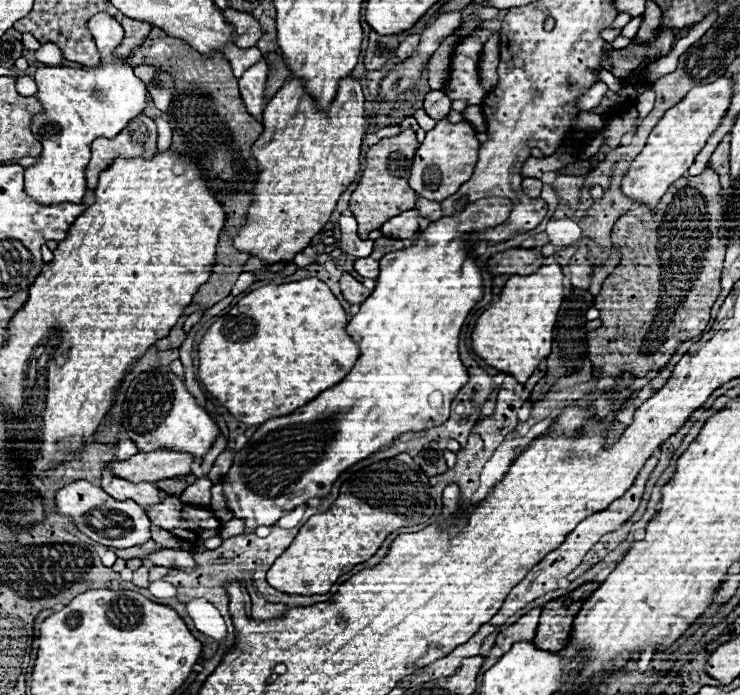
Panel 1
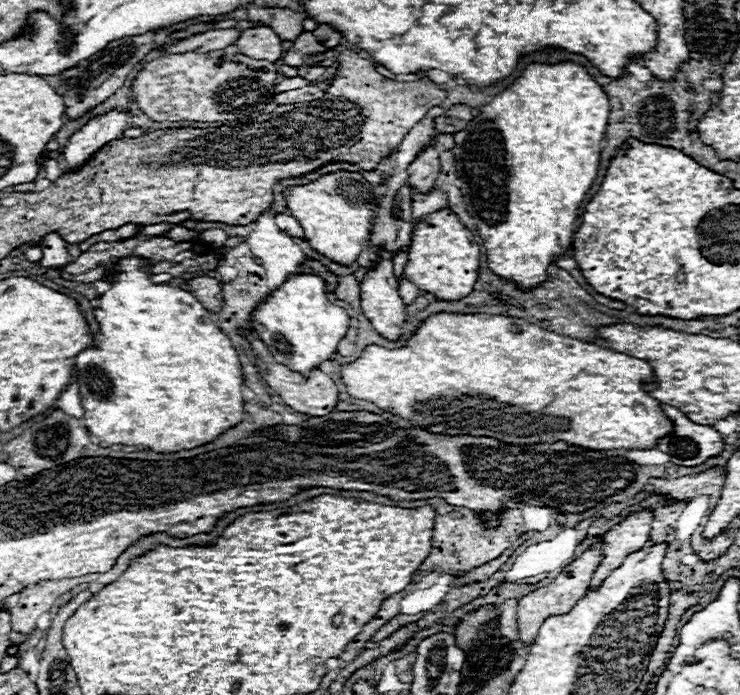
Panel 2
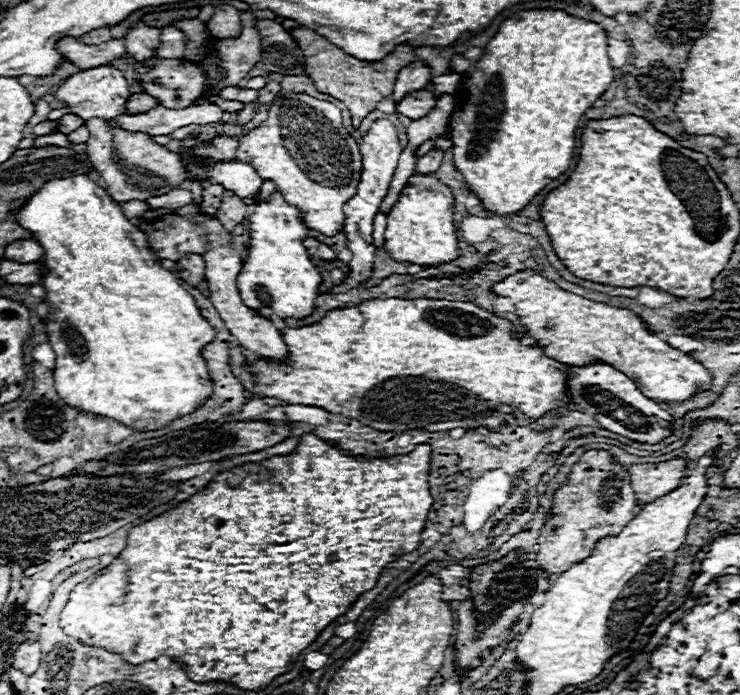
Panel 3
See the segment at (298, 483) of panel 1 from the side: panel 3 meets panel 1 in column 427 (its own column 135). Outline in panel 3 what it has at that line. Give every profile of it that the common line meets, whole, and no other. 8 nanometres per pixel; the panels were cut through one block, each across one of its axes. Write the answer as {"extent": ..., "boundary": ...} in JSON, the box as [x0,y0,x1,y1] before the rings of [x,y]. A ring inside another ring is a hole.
{"extent":[16,176,216,432],"boundary":[[[72,176],[72,178],[64,178],[64,180],[52,180],[52,182],[44,184],[44,188],[36,196],[32,196],[32,200],[28,200],[28,204],[16,214],[16,220],[20,220],[20,224],[24,224],[24,228],[30,228],[30,232],[36,236],[36,240],[46,250],[44,264],[50,268],[50,274],[44,276],[42,284],[48,290],[46,300],[52,302],[52,312],[50,312],[46,324],[48,324],[50,346],[56,352],[56,362],[58,362],[56,370],[54,370],[56,390],[68,406],[82,410],[82,412],[96,414],[96,416],[112,418],[116,422],[126,424],[132,430],[150,432],[150,430],[162,430],[170,422],[196,412],[204,404],[204,400],[212,396],[212,380],[208,374],[208,364],[202,358],[202,348],[216,338],[216,330],[200,314],[196,300],[180,286],[180,280],[170,270],[164,270],[158,264],[158,260],[154,258],[154,254],[146,242],[144,232],[140,232],[136,226],[130,224],[130,220],[122,214],[120,204],[114,202],[108,196],[108,192],[104,192],[104,188],[100,188],[88,176]]]}

